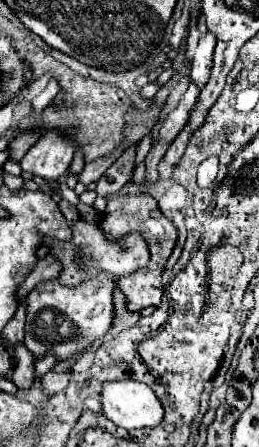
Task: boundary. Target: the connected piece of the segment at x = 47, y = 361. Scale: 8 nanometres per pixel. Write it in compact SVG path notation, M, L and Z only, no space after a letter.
M47 353L47 355L39 357L34 360L35 375L37 375L37 377L45 375L47 371L51 371L51 369L53 369L53 365L55 365L55 363L57 363L57 357L55 357L53 353Z

